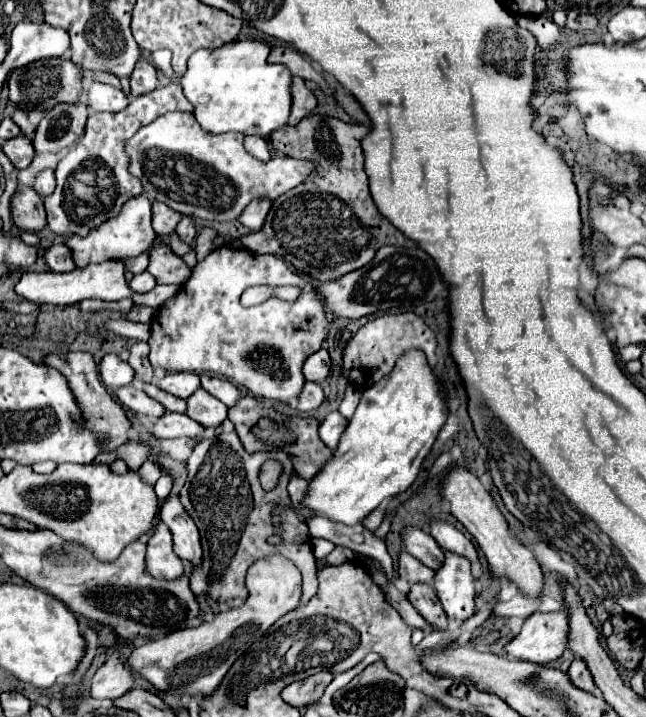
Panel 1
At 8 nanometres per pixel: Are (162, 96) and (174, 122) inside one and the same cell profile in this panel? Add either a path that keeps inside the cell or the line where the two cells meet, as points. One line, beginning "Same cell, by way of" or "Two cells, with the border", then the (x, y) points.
Two cells, with the border (136, 134), (137, 131), (141, 130), (141, 127), (149, 126), (153, 121), (170, 112), (192, 112)

